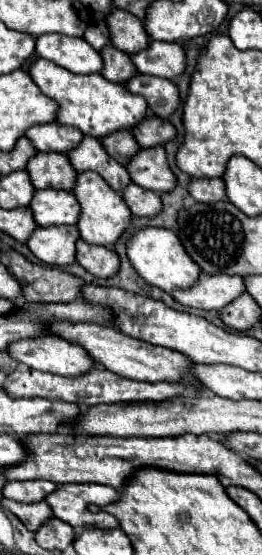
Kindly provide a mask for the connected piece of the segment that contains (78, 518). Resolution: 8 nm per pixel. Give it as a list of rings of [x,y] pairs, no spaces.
[[[62,484],[48,504],[54,510],[54,516],[62,522],[68,522],[72,528],[118,528],[118,520],[106,512],[90,512],[88,506],[108,506],[120,500],[120,492],[104,484]]]

